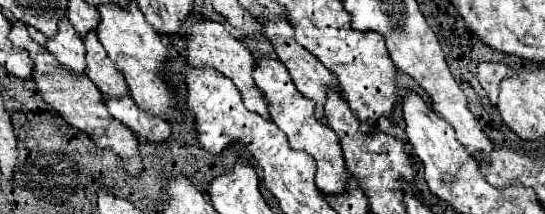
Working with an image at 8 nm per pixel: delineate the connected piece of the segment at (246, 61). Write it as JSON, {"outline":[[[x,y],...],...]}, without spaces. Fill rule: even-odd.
{"outline":[[[209,20],[193,22],[193,30],[187,36],[187,50],[185,52],[187,52],[187,62],[193,68],[213,68],[219,74],[223,74],[225,78],[233,80],[235,86],[241,92],[245,108],[251,110],[251,112],[257,112],[259,116],[263,116],[267,120],[271,120],[269,118],[269,110],[267,110],[267,100],[265,100],[263,92],[255,86],[253,76],[251,76],[251,72],[255,68],[255,58],[251,56],[251,52],[237,38],[233,38],[225,30],[225,26],[221,22],[209,22]]]}

